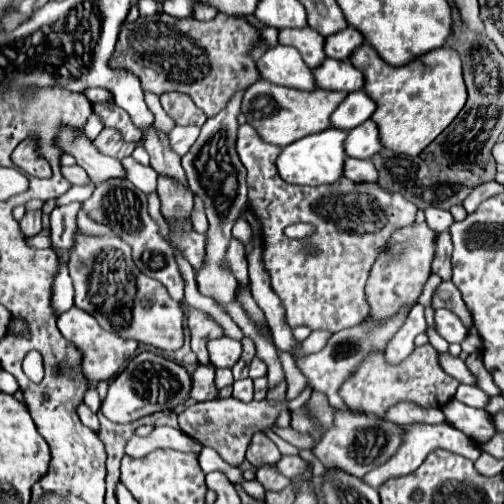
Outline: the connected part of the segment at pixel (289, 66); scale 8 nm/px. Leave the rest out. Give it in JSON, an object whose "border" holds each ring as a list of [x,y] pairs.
{"border":[[[279,44],[275,48],[269,48],[257,62],[257,68],[261,78],[273,84],[297,90],[317,90],[313,72],[303,62],[299,50],[293,46]]]}

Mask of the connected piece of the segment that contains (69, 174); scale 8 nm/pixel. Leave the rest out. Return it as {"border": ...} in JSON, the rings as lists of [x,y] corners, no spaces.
{"border":[[[63,166],[63,174],[65,174],[65,180],[69,180],[71,184],[87,182],[87,172],[81,166]]]}

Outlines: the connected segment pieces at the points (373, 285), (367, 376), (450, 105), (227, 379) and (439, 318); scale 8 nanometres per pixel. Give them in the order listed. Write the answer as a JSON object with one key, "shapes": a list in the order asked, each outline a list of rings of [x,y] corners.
{"shapes":[[[[411,224],[407,228],[397,230],[385,250],[375,260],[365,292],[367,302],[371,306],[371,318],[385,318],[395,314],[403,304],[415,304],[419,290],[423,288],[423,282],[427,280],[427,274],[431,272],[431,258],[435,252],[435,246],[431,246],[431,238],[435,238],[437,232],[431,232],[427,224]]],[[[425,344],[415,348],[407,362],[401,362],[399,366],[387,366],[387,362],[383,362],[383,354],[367,358],[363,366],[359,366],[357,374],[353,374],[341,386],[341,396],[351,408],[361,408],[365,412],[383,416],[391,406],[399,402],[413,402],[421,408],[443,408],[449,400],[453,400],[457,386],[459,380],[451,378],[439,366],[437,350],[431,344]]],[[[363,44],[351,56],[351,64],[363,72],[365,92],[377,102],[371,118],[379,126],[383,146],[397,154],[419,156],[455,120],[467,102],[461,60],[453,48],[435,48],[419,56],[419,60],[397,68],[387,64],[369,44]]],[[[215,368],[215,384],[219,388],[225,388],[229,384],[233,384],[233,374],[229,368]]],[[[435,310],[435,330],[439,336],[443,336],[447,342],[461,342],[467,334],[467,328],[461,324],[461,320],[449,312],[449,310]]]]}

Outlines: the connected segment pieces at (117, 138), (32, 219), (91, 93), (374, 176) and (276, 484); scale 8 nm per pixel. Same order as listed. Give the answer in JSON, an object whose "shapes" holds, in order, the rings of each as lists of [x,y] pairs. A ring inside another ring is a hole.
{"shapes":[[[[103,128],[101,134],[97,136],[97,148],[99,148],[99,152],[121,160],[121,158],[129,156],[137,148],[137,142],[125,142],[119,130]]],[[[27,212],[23,216],[23,220],[19,222],[19,228],[21,228],[21,234],[25,236],[25,240],[39,234],[41,232],[41,212]]],[[[95,88],[95,90],[87,90],[85,96],[89,98],[91,104],[99,104],[99,102],[107,102],[111,104],[113,102],[113,94],[109,90],[103,90],[103,88]]],[[[347,158],[345,178],[353,180],[353,182],[377,182],[379,180],[379,174],[377,174],[377,168],[373,166],[371,160]]],[[[275,466],[257,468],[257,480],[265,486],[265,490],[273,490],[273,492],[279,492],[279,490],[283,490],[289,484],[289,480],[285,476],[281,476],[275,470]]]]}

